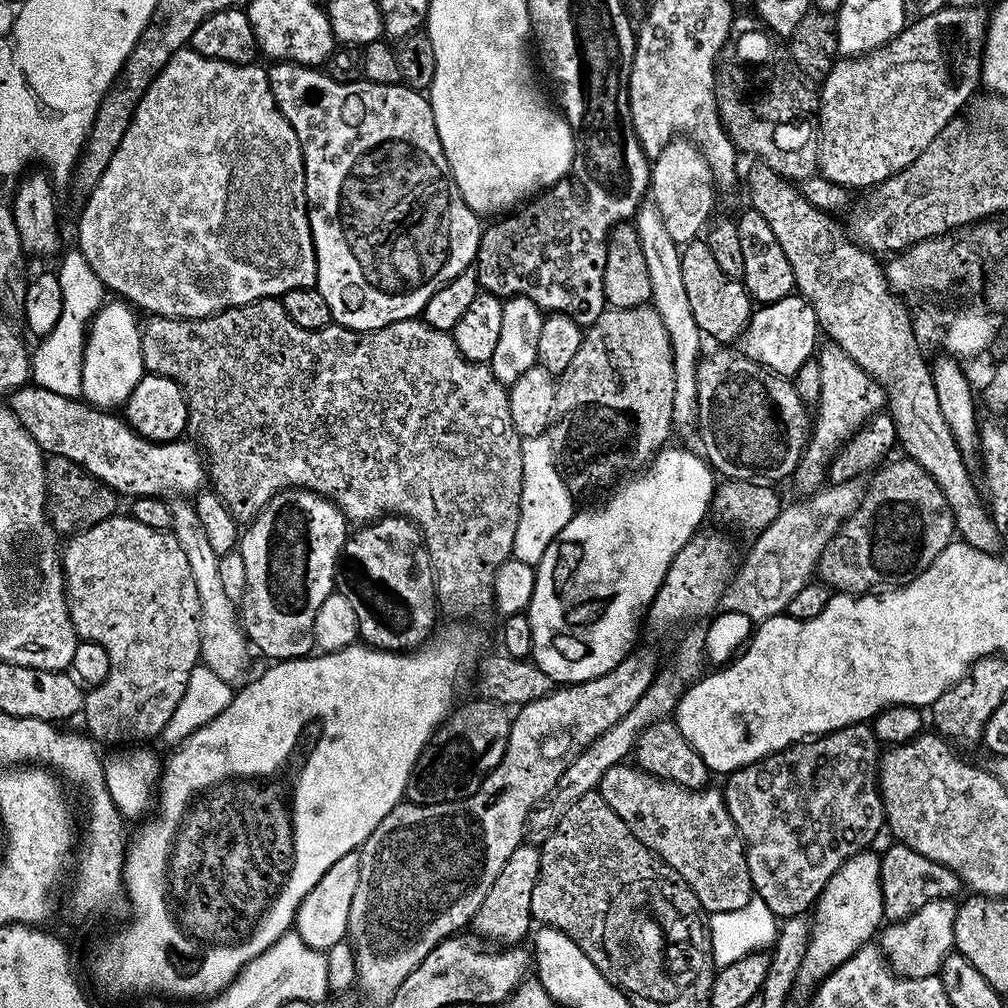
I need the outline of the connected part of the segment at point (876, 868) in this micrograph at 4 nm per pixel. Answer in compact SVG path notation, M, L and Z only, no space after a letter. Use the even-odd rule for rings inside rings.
M872 850L857 852L841 866L834 878L830 878L814 909L812 941L800 970L799 979L803 983L819 985L820 981L836 972L858 950L875 941L872 940L875 936L877 939L886 920L881 861L881 857L875 856Z

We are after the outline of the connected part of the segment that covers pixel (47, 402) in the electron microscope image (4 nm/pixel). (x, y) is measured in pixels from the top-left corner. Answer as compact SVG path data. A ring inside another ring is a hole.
M29 386L26 388L19 388L16 392L12 393L10 397L10 407L12 413L18 417L22 422L24 429L30 434L30 438L34 438L34 442L38 442L40 451L47 454L49 457L61 456L66 458L70 462L74 462L78 466L82 466L87 472L100 481L103 484L107 484L113 492L119 494L121 497L132 496L131 498L164 498L167 497L167 492L177 492L177 497L180 498L192 498L196 491L205 483L206 485L210 480L210 468L206 463L206 456L203 451L195 443L187 444L187 439L181 438L170 444L155 444L150 440L145 440L144 437L137 434L137 432L132 428L131 424L128 423L127 419L118 417L119 415L113 414L108 410L101 410L87 402L83 399L71 400L70 398L62 398L62 394L54 394L54 390L46 390L45 388L37 388L35 386Z

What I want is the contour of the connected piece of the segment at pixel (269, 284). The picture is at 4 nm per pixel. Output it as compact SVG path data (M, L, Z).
M191 50L174 54L172 60L166 66L166 70L162 70L162 74L150 86L146 98L142 98L138 110L134 114L134 122L130 126L130 130L126 130L126 138L122 138L122 146L118 146L118 154L114 154L114 158L110 162L110 168L106 170L106 174L102 174L102 182L98 182L94 194L89 198L87 204L83 205L81 212L84 213L80 216L80 244L78 244L78 251L86 258L86 262L90 262L94 274L98 274L98 278L104 283L105 289L109 293L117 292L120 295L117 297L123 298L129 305L135 306L141 313L144 311L152 316L165 316L166 318L174 318L175 320L204 320L208 316L216 316L220 312L229 312L232 308L244 308L248 304L256 303L257 300L282 298L290 290L316 287L318 258L316 257L316 247L314 246L314 238L312 237L312 227L308 221L304 151L302 150L300 139L294 130L294 126L290 126L287 118L280 113L280 107L272 93L267 71L263 67L260 69L260 66L256 64L227 64L221 60L207 60L202 54Z

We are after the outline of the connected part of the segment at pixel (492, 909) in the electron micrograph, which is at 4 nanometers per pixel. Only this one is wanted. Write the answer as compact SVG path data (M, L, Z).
M525 842L520 845L518 850L514 850L514 855L510 857L506 870L500 875L498 882L494 882L494 890L490 890L490 894L486 894L486 902L482 902L476 915L474 928L481 937L492 942L505 940L503 942L505 945L514 946L519 942L524 942L528 931L530 931L530 936L534 928L532 918L534 886L538 886L540 867L542 866L540 854L541 849L537 845L535 848L531 842Z

